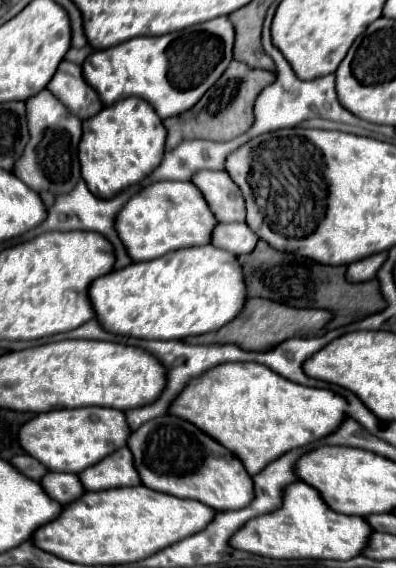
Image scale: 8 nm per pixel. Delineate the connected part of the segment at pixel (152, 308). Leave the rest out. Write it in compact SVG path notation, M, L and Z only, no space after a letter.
M213 245L131 263L95 279L93 289L89 289L89 301L105 331L141 339L183 339L215 331L241 311L245 299L247 287L241 265L235 255Z

